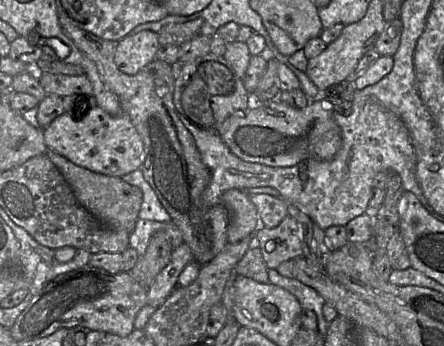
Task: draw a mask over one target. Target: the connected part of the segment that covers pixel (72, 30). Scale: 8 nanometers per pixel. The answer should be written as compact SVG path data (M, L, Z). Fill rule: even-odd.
M78 25L61 26L63 32L76 47L96 64L106 88L118 98L143 142L145 157L141 170L160 203L177 226L186 224L196 239L205 247L211 247L214 230L210 221L209 208L203 201L211 174L204 164L195 139L184 126L174 103L174 77L172 65L155 60L144 66L135 75L127 75L115 64L114 56L118 41L102 39Z

